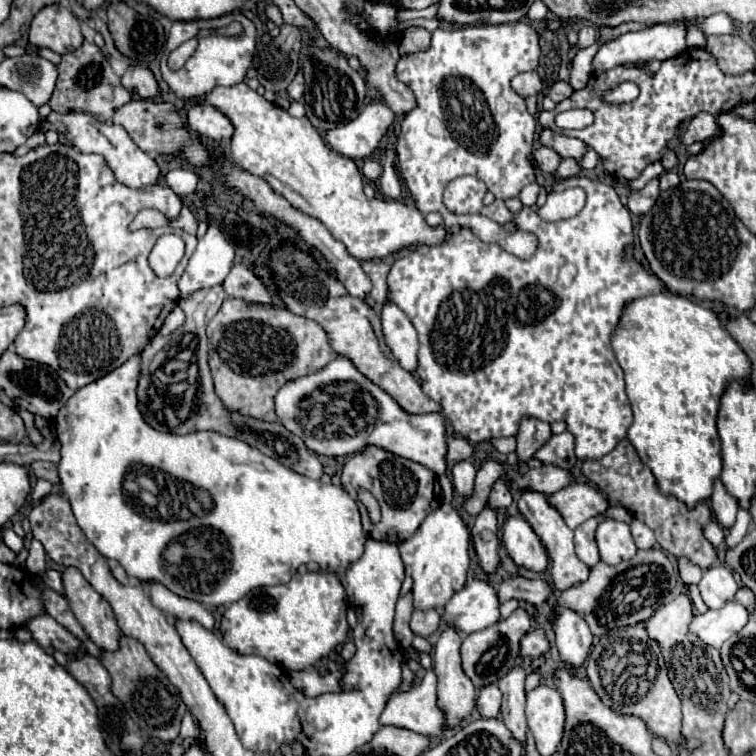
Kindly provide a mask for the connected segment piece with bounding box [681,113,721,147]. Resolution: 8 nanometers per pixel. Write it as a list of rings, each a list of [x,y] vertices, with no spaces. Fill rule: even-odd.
[[[699,113],[699,115],[691,121],[689,129],[685,131],[685,139],[681,137],[681,143],[685,141],[685,147],[687,147],[687,145],[691,145],[691,143],[695,143],[695,141],[707,141],[707,139],[711,139],[711,137],[717,137],[719,133],[721,133],[721,129],[717,127],[715,117],[709,115],[709,113]]]

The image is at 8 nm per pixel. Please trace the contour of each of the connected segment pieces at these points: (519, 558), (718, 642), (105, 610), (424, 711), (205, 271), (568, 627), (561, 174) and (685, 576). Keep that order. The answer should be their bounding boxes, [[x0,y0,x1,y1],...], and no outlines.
[[503,517,549,573],[689,601,747,647],[63,567,121,651],[381,669,443,735],[179,225,235,299],[555,611,593,671],[553,159,581,179],[677,557,703,585]]

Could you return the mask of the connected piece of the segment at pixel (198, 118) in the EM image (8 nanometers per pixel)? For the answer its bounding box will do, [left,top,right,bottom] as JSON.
[187,105,233,141]

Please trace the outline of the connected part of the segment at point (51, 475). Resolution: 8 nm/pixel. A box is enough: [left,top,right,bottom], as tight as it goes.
[29,461,59,485]

